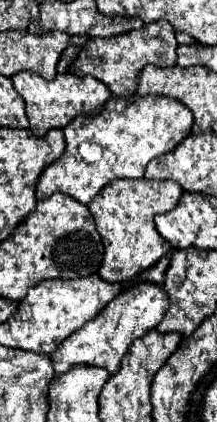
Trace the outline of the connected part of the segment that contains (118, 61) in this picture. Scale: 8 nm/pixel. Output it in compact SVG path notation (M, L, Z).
M160 19L156 23L148 23L142 29L128 31L122 35L114 37L94 37L90 39L82 51L78 53L76 61L70 65L68 73L76 77L86 77L92 75L98 81L104 81L108 85L110 93L116 97L132 97L136 93L136 77L142 67L146 65L156 65L156 67L174 67L176 65L176 39L174 39L174 29L168 25L168 21Z

